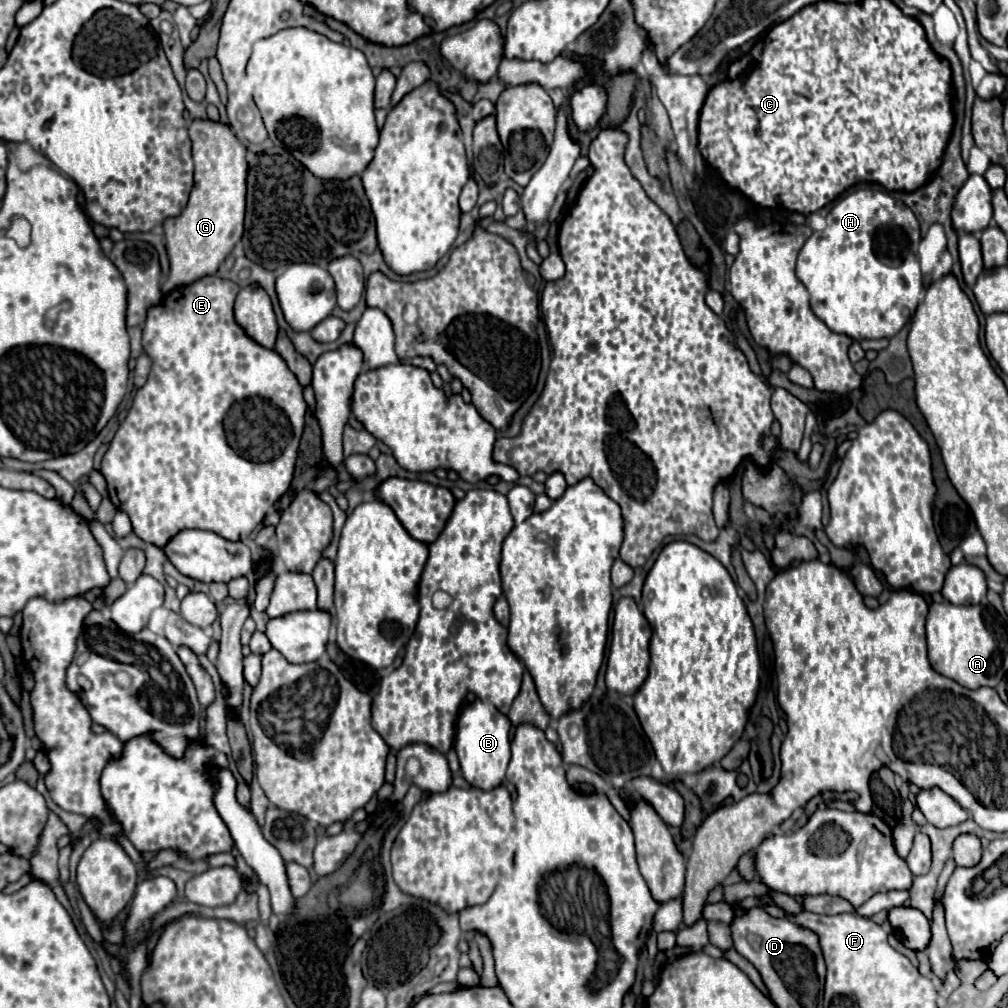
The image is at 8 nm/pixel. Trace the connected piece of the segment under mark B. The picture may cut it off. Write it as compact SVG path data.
M476 701L466 705L458 719L454 749L460 759L460 769L464 779L482 791L490 791L504 783L506 769L510 763L510 721L498 709Z

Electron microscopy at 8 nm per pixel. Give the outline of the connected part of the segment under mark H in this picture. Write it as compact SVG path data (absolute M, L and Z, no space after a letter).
M856 189L842 197L826 215L826 229L814 231L800 249L796 275L810 293L810 307L832 331L844 333L856 341L890 339L914 315L924 283L918 261L920 225L916 215L898 199L874 189Z

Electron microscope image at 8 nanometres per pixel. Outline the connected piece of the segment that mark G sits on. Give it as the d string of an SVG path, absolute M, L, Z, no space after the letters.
M210 119L192 121L190 125L192 157L196 165L194 187L186 209L172 219L164 221L166 251L170 259L168 281L162 285L162 295L172 289L190 285L200 277L214 275L218 265L232 253L234 245L244 233L244 207L246 207L246 149L234 133Z

